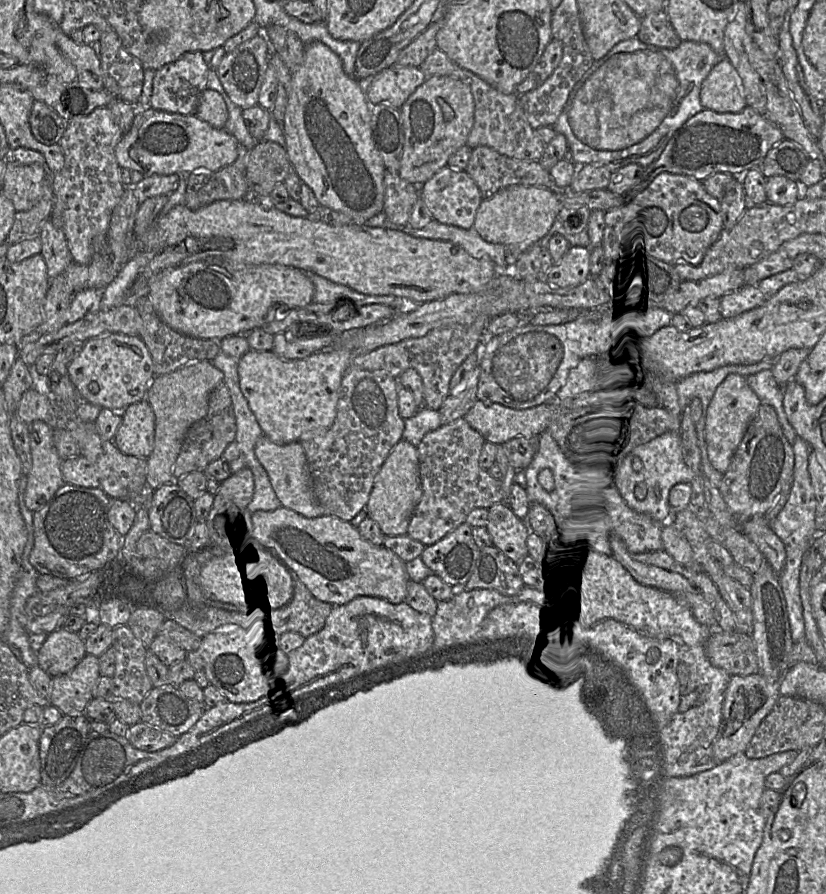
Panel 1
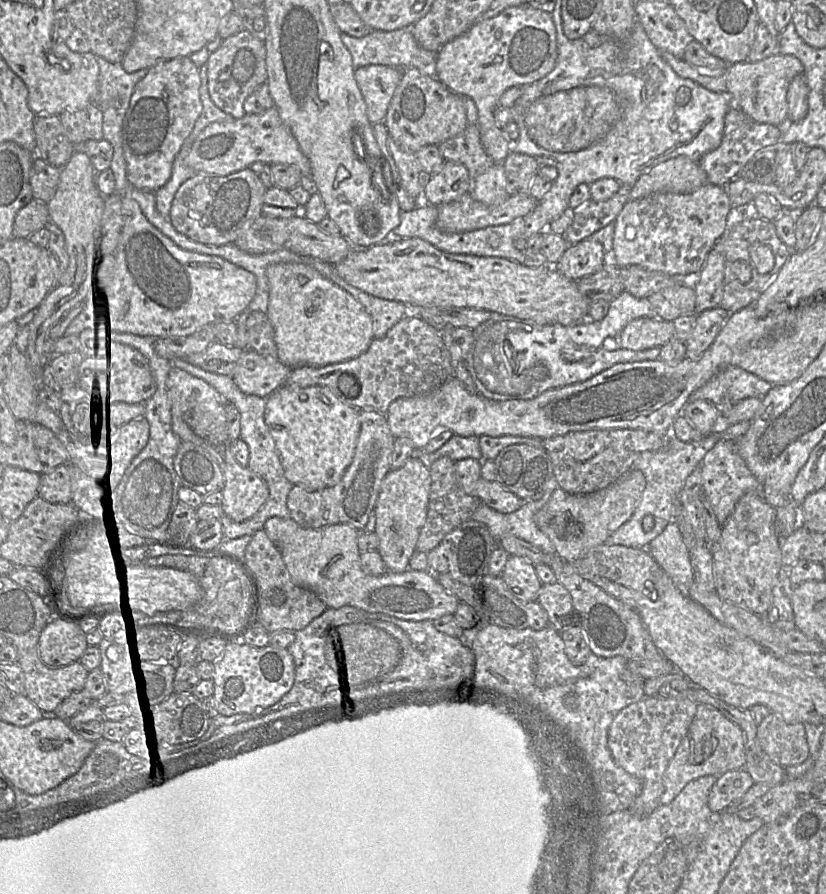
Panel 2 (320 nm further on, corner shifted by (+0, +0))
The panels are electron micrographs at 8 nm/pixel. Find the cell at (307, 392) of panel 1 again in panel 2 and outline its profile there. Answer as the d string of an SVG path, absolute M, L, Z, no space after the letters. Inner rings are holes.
M284 384L265 402L265 423L273 437L285 477L293 485L318 491L337 485L351 464L360 433L360 411L340 401L324 386L300 387Z

